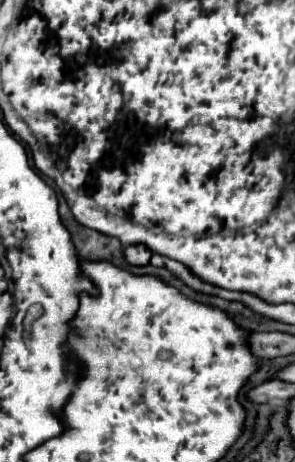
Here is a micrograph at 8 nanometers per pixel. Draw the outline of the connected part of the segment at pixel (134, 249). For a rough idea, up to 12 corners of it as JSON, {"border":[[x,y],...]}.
{"border":[[144,244],[126,246],[124,254],[132,266],[150,262],[152,250]]}

